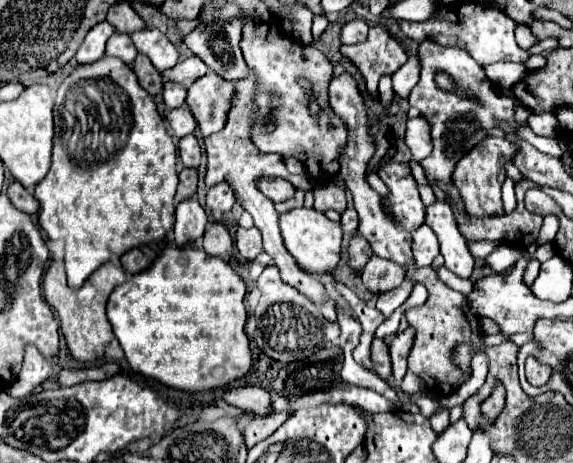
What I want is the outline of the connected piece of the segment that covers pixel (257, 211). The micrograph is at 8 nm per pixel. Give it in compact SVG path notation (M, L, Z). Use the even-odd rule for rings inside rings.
M252 69L249 70L249 75L245 81L237 81L237 85L233 87L233 99L231 99L231 109L227 111L227 123L219 133L213 133L209 137L205 137L205 153L207 153L207 175L205 175L205 183L207 187L213 187L221 181L229 183L235 191L237 203L251 213L255 227L261 231L263 235L263 249L273 257L275 265L279 267L281 279L289 285L293 285L295 289L299 289L301 293L305 293L313 303L321 303L327 297L325 287L313 279L309 273L305 273L297 261L293 259L293 255L285 249L283 245L283 237L279 233L279 213L275 211L273 201L269 201L265 195L259 193L255 179L257 177L281 177L291 182L297 189L304 191L310 190L314 182L307 173L293 175L285 169L285 163L281 157L277 155L267 155L255 149L255 145L249 141L249 113L257 108L254 102L255 98L255 73Z

